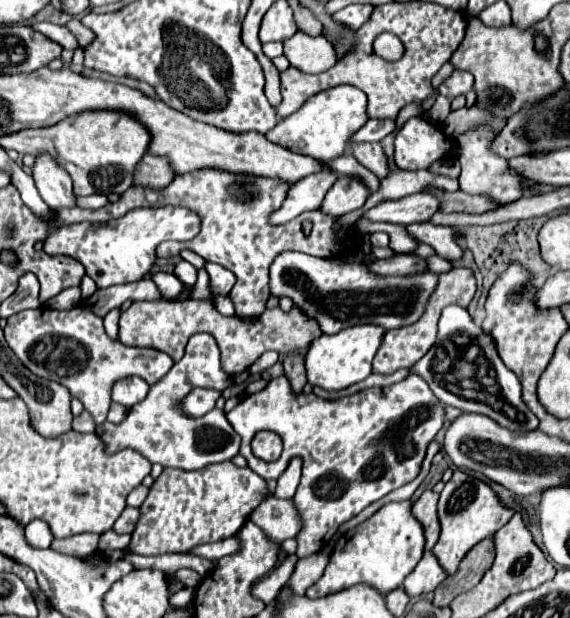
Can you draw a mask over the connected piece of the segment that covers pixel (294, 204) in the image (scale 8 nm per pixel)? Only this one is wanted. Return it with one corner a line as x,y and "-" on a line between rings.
308,175
306,179
302,179
302,183
290,187
282,207
270,215
270,223
288,223
306,211
320,209
320,203
334,181
336,179
330,179
330,175

